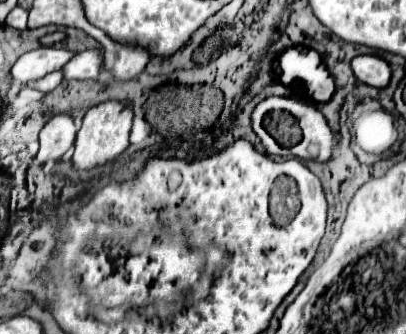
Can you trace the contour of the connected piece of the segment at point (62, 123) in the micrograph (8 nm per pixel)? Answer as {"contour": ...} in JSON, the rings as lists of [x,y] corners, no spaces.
{"contour":[[[59,113],[51,117],[39,133],[39,141],[41,141],[41,149],[37,155],[39,163],[43,165],[47,161],[63,159],[67,151],[73,147],[75,135],[77,135],[77,127],[71,115]]]}

